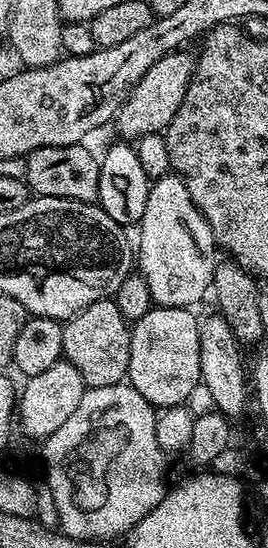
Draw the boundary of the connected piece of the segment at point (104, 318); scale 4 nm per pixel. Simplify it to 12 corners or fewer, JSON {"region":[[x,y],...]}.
{"region":[[112,299],[63,324],[63,358],[91,389],[123,384],[131,322]]}

